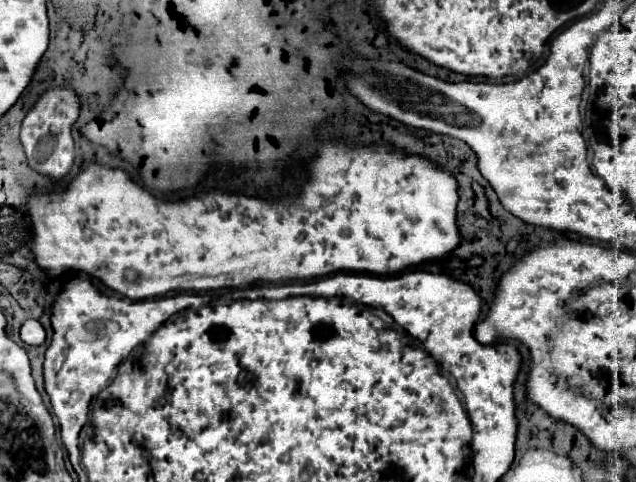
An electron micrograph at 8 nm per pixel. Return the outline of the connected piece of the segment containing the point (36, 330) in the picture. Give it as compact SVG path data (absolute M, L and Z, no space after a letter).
M27 319L21 327L21 339L27 345L41 345L45 341L45 329L37 319Z

